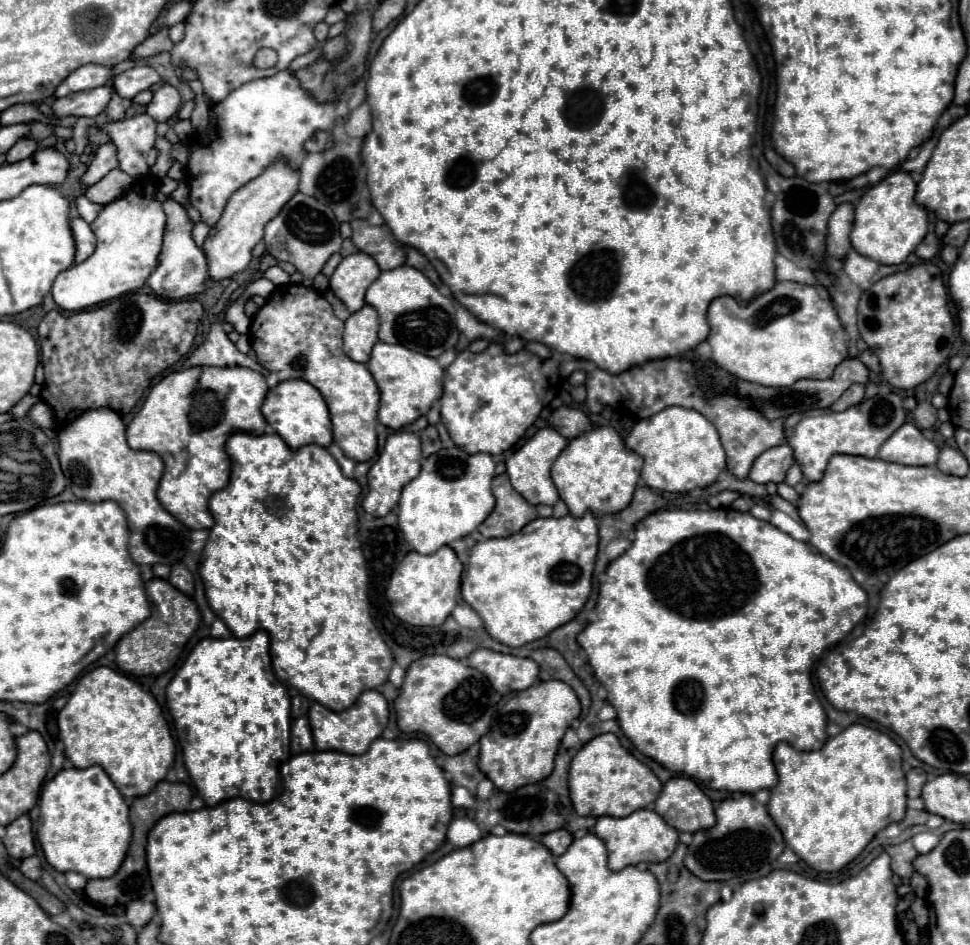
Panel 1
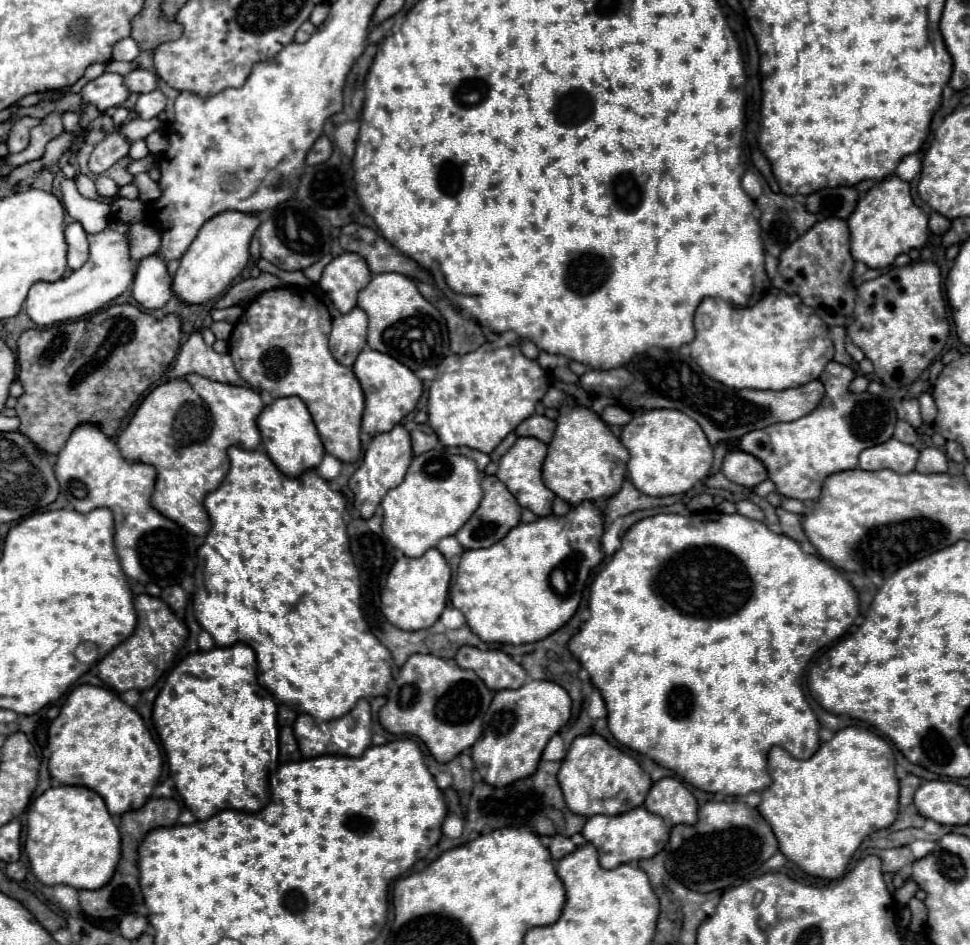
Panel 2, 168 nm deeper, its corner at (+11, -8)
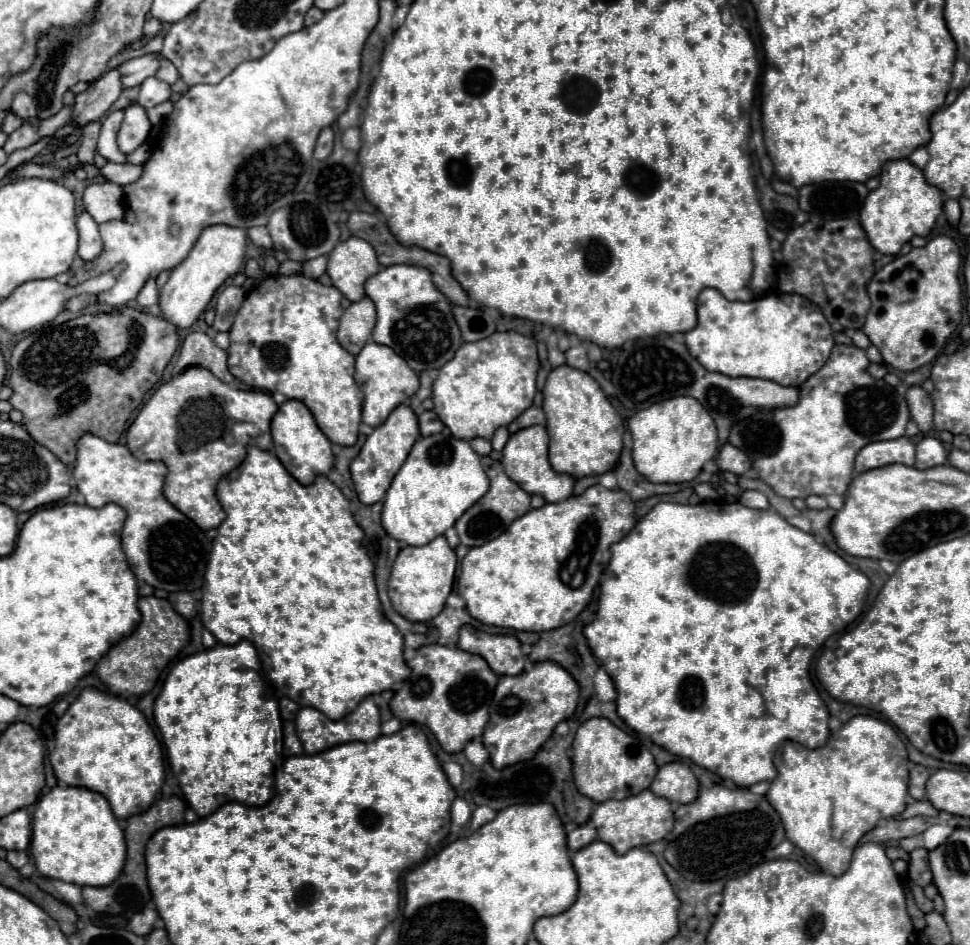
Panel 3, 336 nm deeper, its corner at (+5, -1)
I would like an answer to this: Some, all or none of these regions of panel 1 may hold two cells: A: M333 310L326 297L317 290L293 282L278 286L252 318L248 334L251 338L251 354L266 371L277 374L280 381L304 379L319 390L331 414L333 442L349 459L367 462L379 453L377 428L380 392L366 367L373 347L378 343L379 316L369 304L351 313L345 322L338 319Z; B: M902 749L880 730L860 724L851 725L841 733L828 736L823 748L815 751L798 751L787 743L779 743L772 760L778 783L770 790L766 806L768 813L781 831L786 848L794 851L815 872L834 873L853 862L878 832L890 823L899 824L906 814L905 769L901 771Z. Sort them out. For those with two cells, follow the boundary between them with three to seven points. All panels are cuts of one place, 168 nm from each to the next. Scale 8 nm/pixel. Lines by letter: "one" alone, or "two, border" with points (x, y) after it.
A: two, border (344, 322), (342, 350), (352, 360), (365, 364)
B: one

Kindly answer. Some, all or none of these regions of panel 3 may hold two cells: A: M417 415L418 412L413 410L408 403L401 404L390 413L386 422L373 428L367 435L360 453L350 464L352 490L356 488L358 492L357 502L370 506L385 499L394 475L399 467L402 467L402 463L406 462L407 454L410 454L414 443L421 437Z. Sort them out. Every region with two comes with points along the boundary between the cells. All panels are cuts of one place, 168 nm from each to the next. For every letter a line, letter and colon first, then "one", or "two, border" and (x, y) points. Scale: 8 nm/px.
A: one

